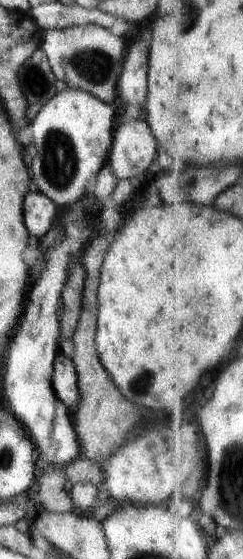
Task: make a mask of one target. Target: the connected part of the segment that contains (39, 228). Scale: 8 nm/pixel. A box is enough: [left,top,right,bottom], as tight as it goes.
[23,192,57,241]

